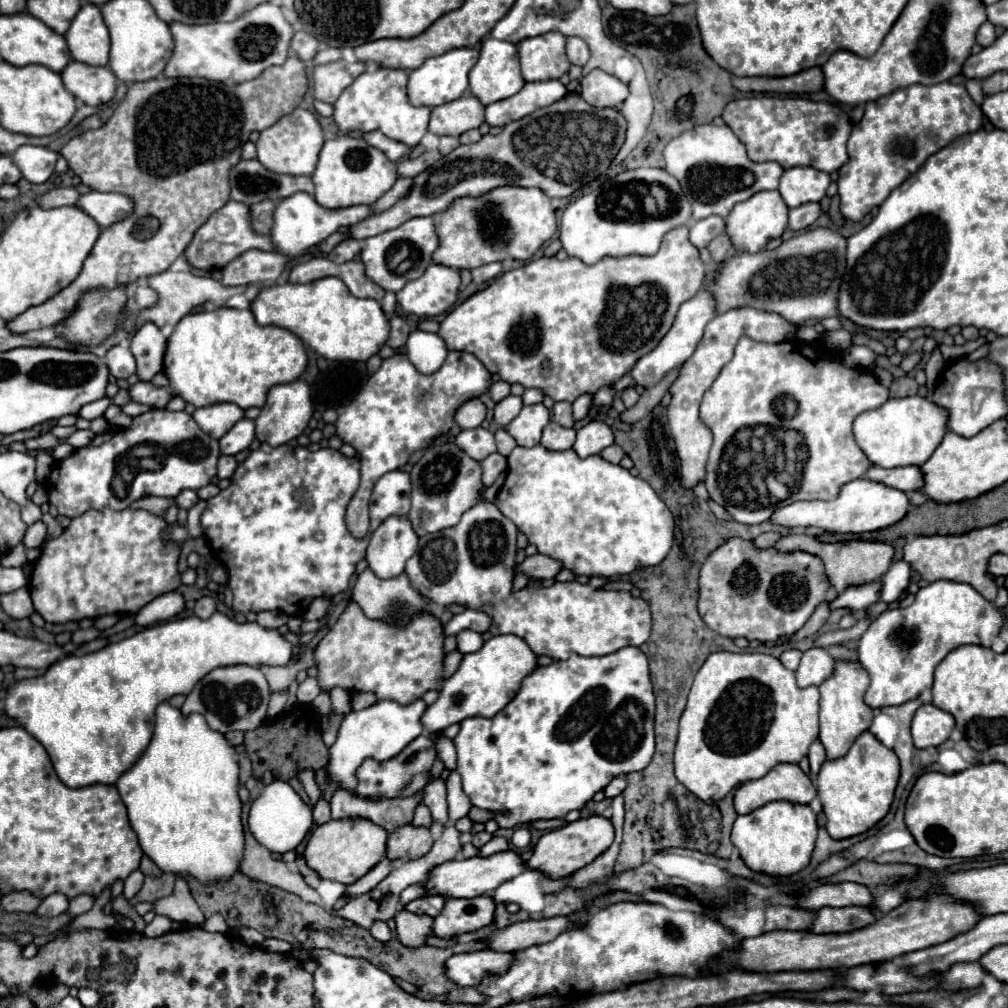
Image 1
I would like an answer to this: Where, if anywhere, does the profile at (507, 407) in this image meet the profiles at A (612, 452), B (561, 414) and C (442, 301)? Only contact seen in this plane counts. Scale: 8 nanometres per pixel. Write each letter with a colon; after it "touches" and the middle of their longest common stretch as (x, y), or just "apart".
A: apart
B: apart
C: apart

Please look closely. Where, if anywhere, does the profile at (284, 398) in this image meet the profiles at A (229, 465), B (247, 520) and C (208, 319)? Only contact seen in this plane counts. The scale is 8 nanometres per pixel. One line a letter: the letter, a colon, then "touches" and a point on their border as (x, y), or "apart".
A: apart
B: touches (274, 446)
C: touches (274, 386)

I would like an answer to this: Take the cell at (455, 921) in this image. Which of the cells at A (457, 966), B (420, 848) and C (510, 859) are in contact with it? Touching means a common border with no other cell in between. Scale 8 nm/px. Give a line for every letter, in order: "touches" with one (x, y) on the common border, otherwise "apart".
A: apart
B: apart
C: touches (468, 898)

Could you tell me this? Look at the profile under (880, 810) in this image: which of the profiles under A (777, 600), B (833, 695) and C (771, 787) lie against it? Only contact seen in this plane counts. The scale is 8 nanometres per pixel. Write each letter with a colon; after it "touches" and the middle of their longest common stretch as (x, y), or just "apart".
A: apart
B: touches (849, 747)
C: touches (816, 786)

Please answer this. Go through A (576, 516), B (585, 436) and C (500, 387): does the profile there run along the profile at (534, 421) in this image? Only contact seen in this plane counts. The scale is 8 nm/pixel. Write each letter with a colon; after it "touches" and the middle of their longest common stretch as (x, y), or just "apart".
A: touches (527, 446)
B: apart
C: apart

